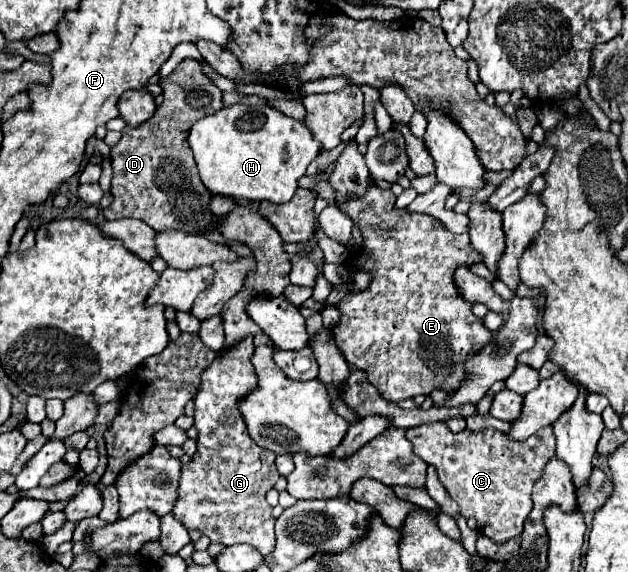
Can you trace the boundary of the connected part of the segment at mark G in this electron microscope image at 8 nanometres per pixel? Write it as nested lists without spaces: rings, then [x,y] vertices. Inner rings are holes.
[[[247,336],[219,350],[211,366],[201,374],[199,392],[193,398],[193,418],[199,432],[197,452],[181,470],[179,498],[173,514],[187,530],[201,530],[211,542],[225,546],[245,542],[267,556],[275,548],[275,518],[271,516],[271,506],[265,502],[265,494],[279,480],[279,472],[275,468],[275,454],[251,442],[237,410],[239,400],[255,388],[255,370],[251,368],[253,350],[253,336]]]

